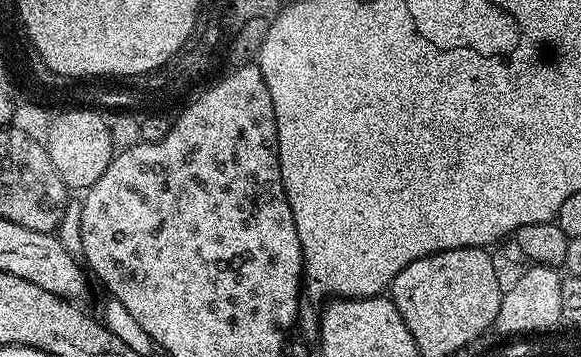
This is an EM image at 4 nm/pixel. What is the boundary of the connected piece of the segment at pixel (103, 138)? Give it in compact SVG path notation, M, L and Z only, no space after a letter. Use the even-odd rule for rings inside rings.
M69 113L65 117L53 118L44 144L52 159L52 167L56 167L60 179L70 191L90 189L92 183L108 171L108 163L116 152L108 125L90 113Z

